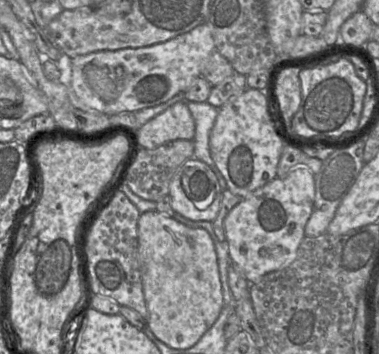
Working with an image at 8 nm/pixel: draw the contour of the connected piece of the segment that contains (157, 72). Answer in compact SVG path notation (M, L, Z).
M203 22L184 34L154 45L73 57L69 85L75 96L90 109L106 115L134 112L184 94L192 81L201 76L206 60L215 50L211 26Z

